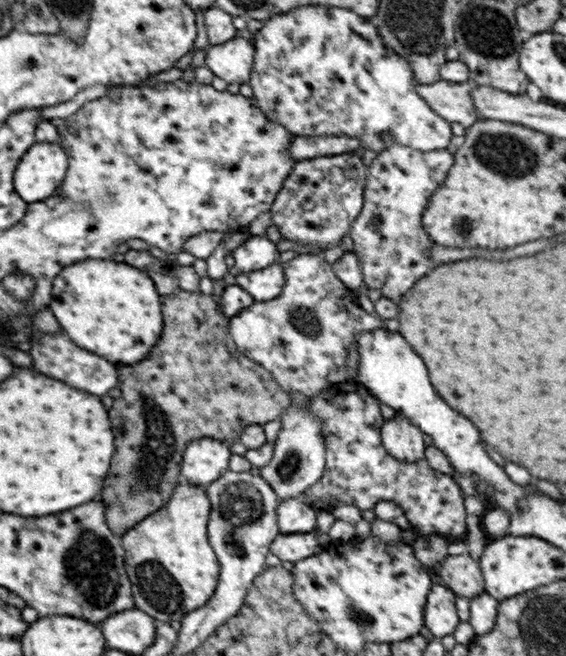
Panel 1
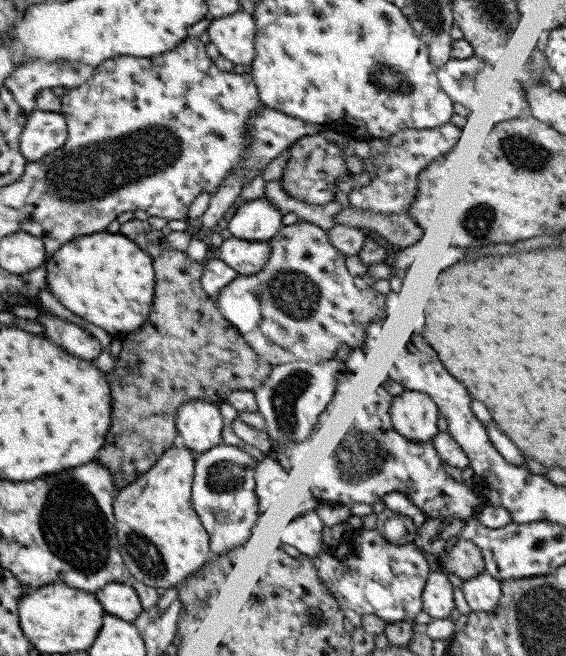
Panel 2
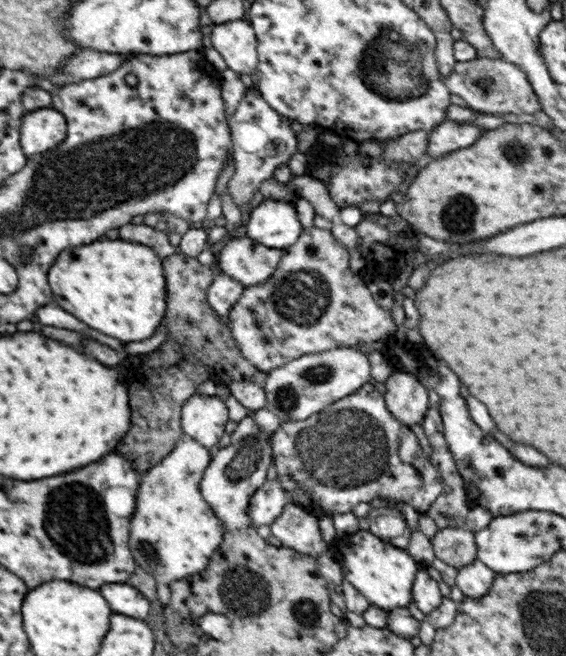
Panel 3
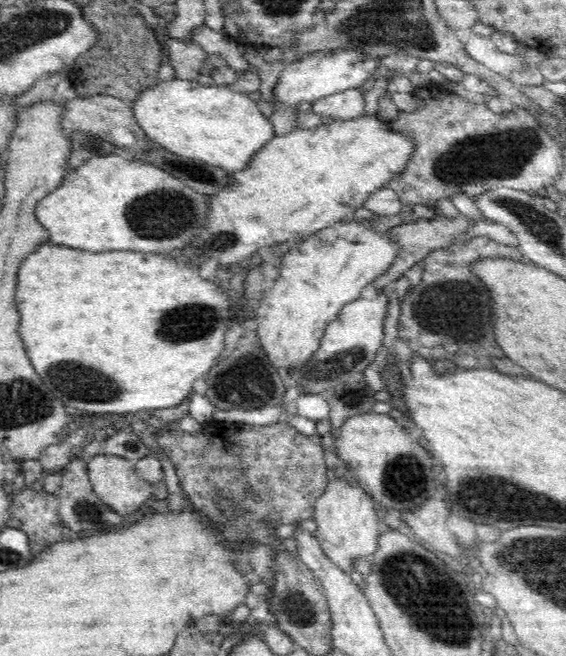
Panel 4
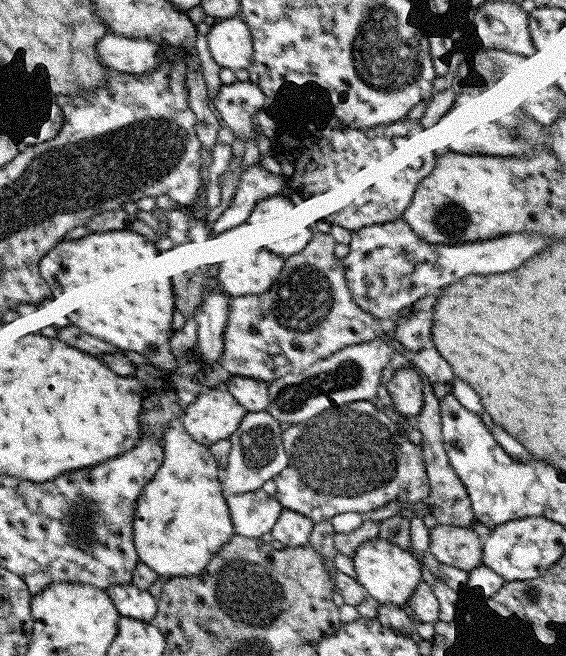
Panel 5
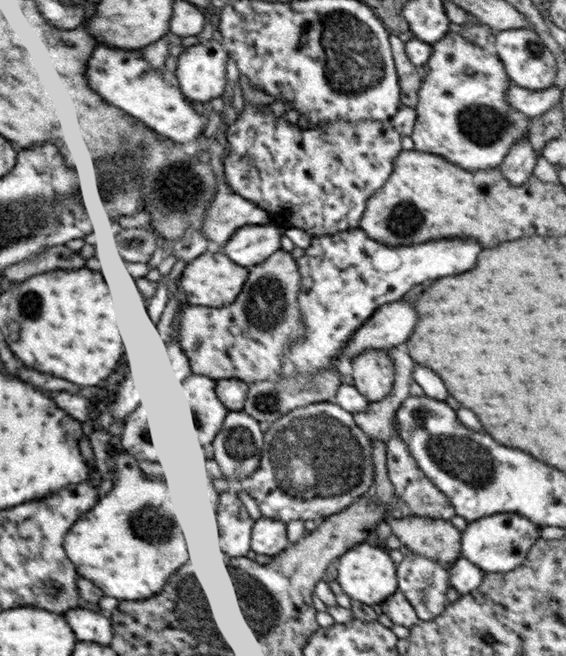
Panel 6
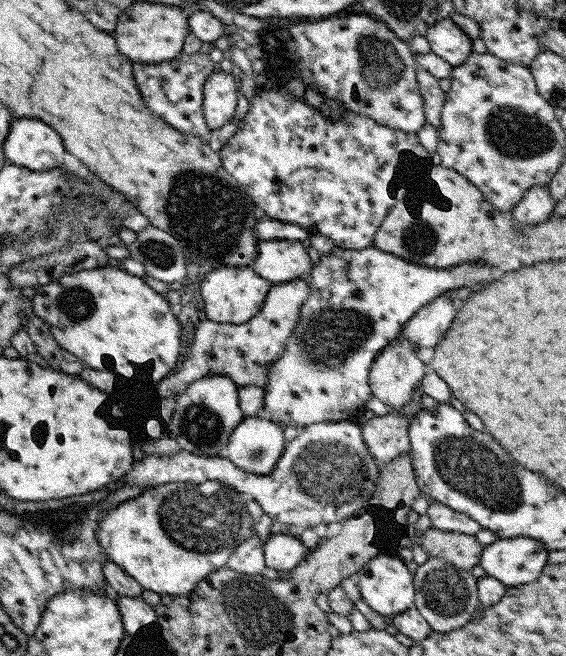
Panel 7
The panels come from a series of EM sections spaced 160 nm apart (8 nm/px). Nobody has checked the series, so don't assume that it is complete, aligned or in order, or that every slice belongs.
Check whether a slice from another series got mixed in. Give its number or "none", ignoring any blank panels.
4

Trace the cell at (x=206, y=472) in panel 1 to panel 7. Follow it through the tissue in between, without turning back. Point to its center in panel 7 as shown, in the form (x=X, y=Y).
(x=204, y=419)

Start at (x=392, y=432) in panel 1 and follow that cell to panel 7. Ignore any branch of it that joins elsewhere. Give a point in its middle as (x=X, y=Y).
(x=397, y=372)

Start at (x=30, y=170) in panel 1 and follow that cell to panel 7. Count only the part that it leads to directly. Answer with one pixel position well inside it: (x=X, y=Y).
(x=30, y=143)

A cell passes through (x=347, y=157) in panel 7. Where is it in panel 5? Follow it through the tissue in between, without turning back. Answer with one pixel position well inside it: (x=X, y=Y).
(x=347, y=169)

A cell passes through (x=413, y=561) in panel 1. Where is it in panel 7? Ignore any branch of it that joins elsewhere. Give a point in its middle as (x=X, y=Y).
(x=386, y=583)

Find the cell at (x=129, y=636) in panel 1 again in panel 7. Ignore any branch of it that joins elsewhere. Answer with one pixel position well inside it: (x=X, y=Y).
(x=138, y=618)

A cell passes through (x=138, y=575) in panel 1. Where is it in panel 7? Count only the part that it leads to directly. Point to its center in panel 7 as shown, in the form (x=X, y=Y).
(x=171, y=537)

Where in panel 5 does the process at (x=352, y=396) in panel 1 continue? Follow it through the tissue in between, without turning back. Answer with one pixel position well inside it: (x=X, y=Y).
(x=349, y=460)

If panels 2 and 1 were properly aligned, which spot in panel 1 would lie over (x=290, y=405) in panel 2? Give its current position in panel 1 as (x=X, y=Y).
(x=295, y=429)

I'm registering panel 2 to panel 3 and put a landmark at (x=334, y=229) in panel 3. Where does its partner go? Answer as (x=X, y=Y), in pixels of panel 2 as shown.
(x=323, y=223)

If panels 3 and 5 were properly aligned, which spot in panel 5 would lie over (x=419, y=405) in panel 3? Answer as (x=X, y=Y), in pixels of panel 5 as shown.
(x=424, y=414)

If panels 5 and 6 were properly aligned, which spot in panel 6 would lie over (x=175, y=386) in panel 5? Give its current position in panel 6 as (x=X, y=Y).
(x=115, y=414)

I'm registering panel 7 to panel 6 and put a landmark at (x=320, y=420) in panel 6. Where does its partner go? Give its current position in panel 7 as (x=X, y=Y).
(x=341, y=436)

